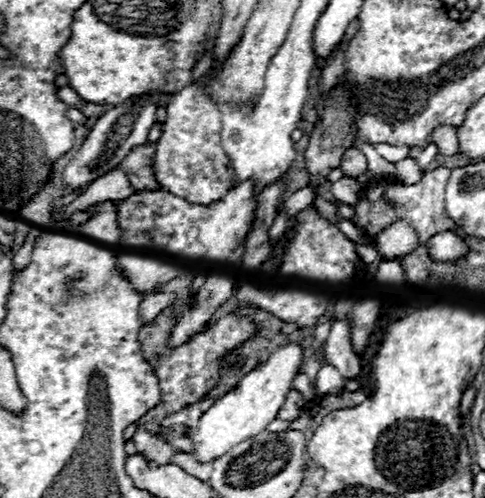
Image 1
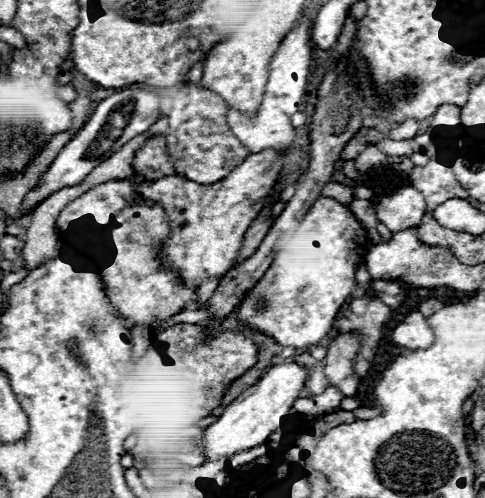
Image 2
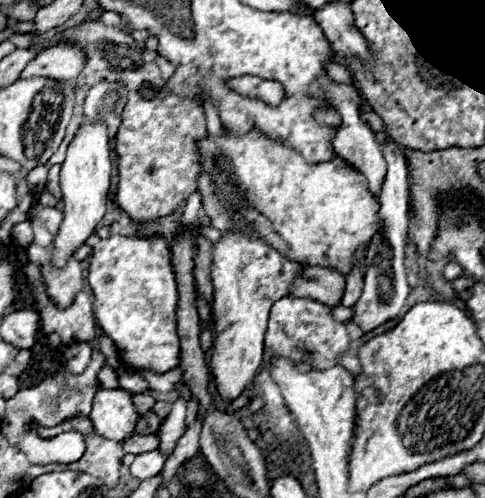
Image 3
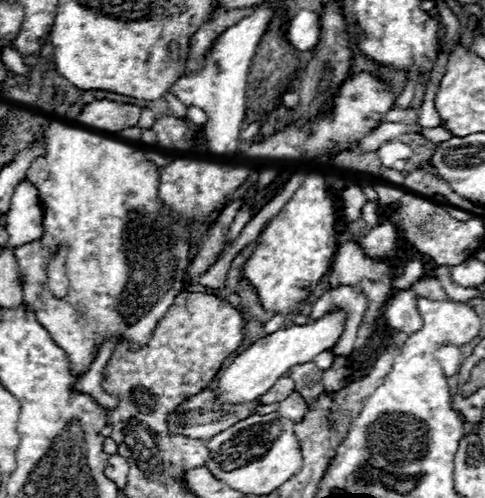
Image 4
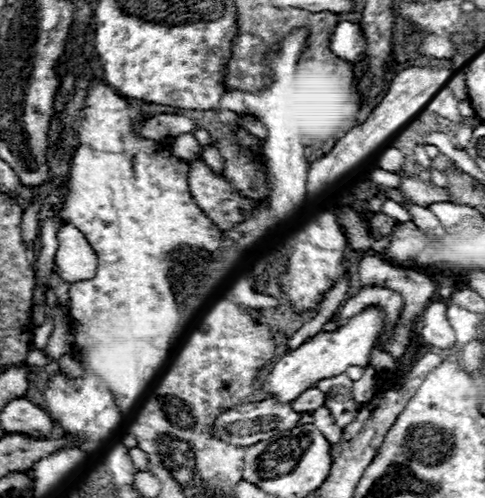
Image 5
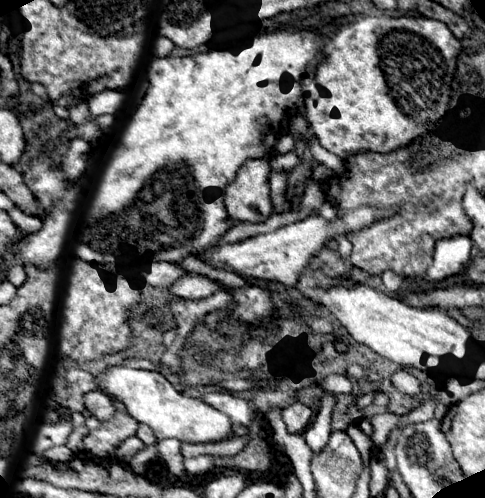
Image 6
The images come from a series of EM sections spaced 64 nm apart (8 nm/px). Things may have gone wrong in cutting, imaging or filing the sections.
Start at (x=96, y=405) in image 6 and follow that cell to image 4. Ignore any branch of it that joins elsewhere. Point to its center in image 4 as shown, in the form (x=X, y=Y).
(x=285, y=387)

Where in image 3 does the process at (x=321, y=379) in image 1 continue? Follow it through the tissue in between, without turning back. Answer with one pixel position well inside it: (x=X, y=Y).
(x=41, y=236)

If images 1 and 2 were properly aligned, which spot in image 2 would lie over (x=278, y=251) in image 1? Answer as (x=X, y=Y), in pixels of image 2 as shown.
(x=283, y=224)

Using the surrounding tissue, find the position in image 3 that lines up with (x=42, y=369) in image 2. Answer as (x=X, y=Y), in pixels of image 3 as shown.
(x=275, y=53)

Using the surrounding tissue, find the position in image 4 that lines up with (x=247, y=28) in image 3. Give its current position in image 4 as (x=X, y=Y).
(x=28, y=379)

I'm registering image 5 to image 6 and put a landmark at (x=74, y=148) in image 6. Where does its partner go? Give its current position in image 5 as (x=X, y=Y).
(x=66, y=368)

